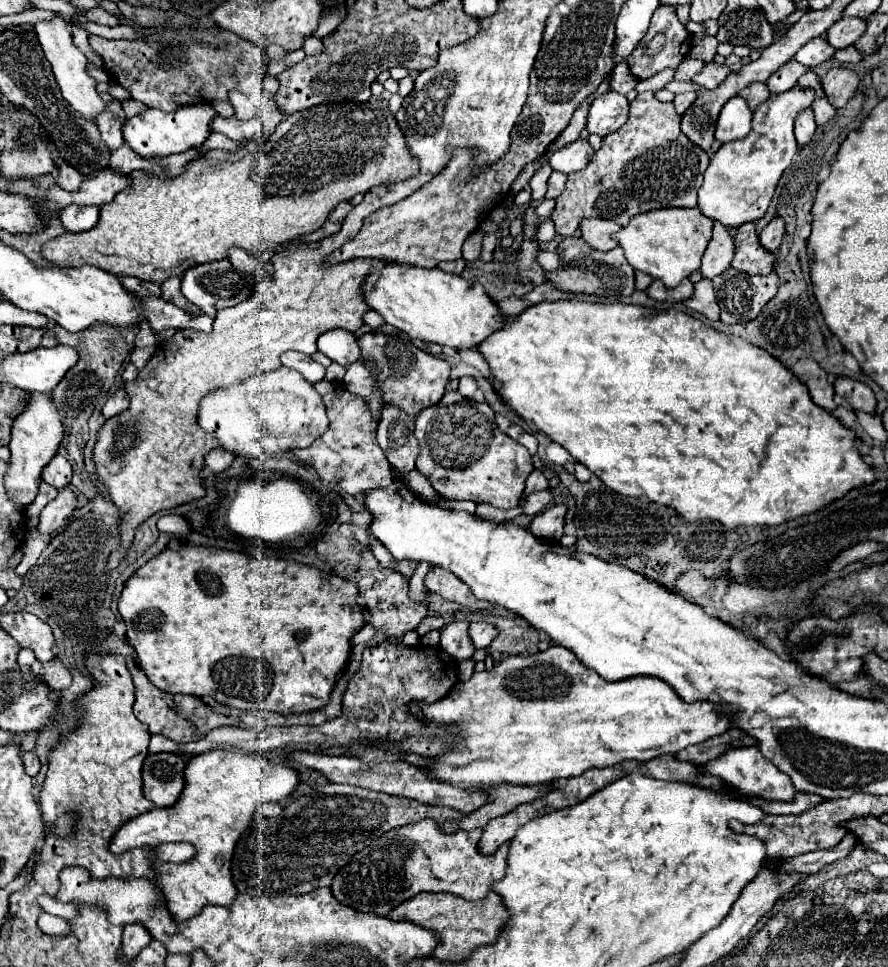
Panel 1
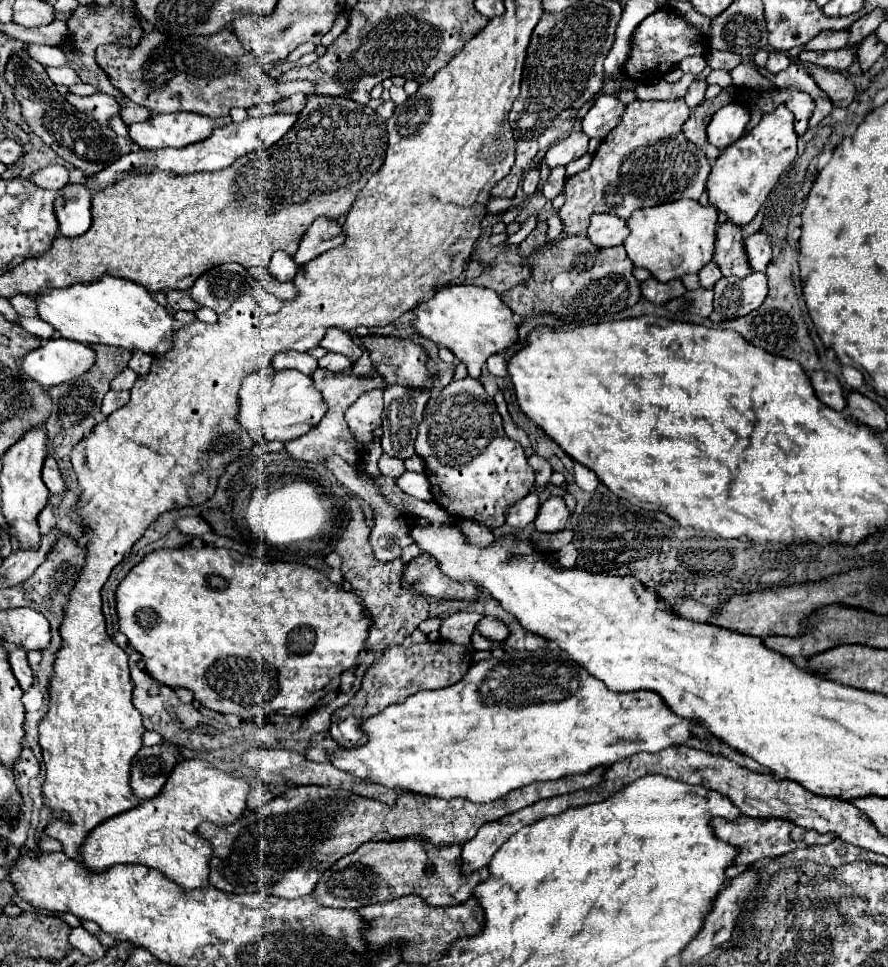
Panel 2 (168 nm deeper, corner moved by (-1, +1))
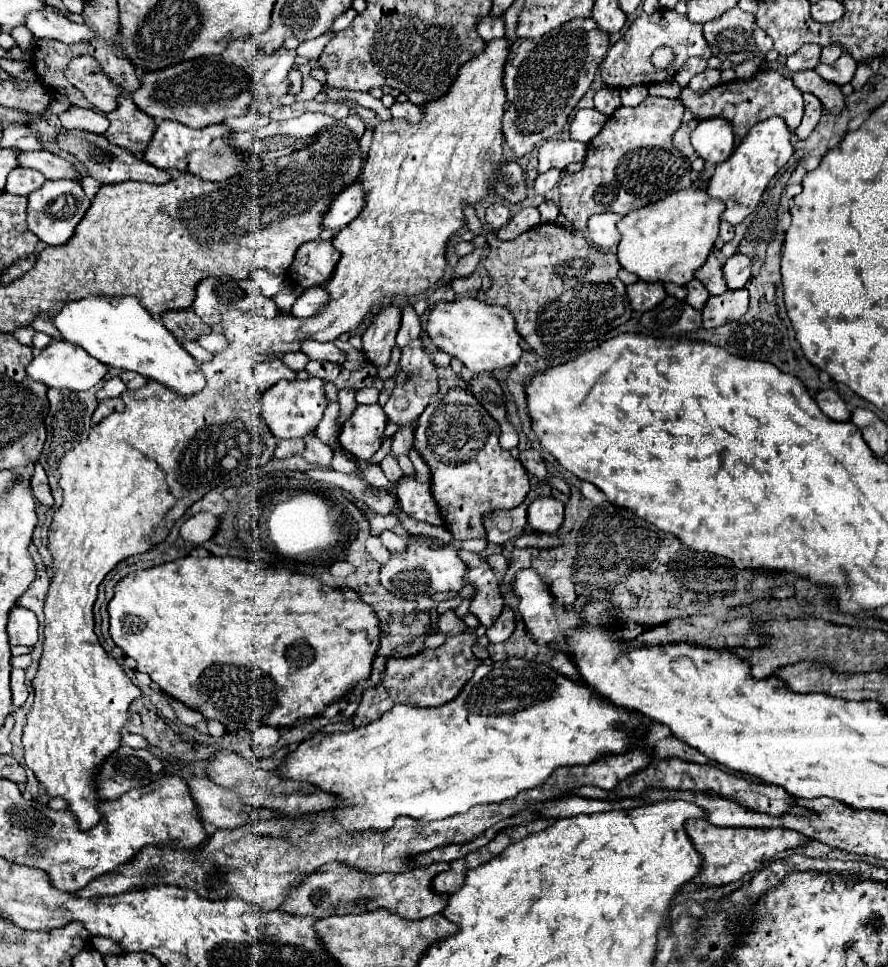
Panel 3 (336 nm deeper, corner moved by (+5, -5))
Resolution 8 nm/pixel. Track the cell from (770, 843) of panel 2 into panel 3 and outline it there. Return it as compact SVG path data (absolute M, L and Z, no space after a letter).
M690 819L686 821L686 833L692 839L696 851L704 857L702 871L692 879L702 885L726 885L742 879L746 873L756 871L762 863L774 859L778 853L808 845L808 837L796 831L784 829L734 829L734 827L716 827L708 819Z

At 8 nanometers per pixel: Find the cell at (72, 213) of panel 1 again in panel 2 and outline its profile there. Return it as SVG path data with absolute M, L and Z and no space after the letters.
M66 183L54 201L54 215L64 237L78 237L88 231L92 195L82 183Z

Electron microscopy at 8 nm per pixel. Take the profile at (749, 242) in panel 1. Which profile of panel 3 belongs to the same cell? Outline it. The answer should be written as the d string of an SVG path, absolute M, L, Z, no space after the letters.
M716 249L708 255L708 261L696 271L696 279L702 281L712 295L728 291L728 285L724 281L724 273L722 273L722 263L716 257Z

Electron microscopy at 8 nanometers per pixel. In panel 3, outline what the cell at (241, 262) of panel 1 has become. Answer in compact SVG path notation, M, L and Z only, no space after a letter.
M312 287L312 289L306 289L306 291L296 299L296 303L292 305L290 313L296 315L296 317L310 317L310 315L314 315L326 301L328 301L328 293L326 293L324 289Z

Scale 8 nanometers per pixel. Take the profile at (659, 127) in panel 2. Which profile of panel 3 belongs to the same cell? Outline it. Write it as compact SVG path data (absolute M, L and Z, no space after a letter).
M648 97L638 107L620 107L614 115L610 115L604 129L588 145L584 169L560 179L560 213L572 221L578 233L586 231L586 221L594 213L628 215L634 209L660 201L670 193L678 193L692 185L690 159L684 157L684 153L680 153L672 143L672 133L682 125L682 115L684 105L680 105L678 99L668 97Z

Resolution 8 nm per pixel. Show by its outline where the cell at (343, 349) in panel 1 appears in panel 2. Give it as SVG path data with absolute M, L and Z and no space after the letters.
M338 329L326 331L324 339L320 341L320 347L324 347L326 351L332 351L332 353L342 353L350 361L358 361L360 355L362 355L362 351L352 343L350 335L344 333L344 331L338 331Z

